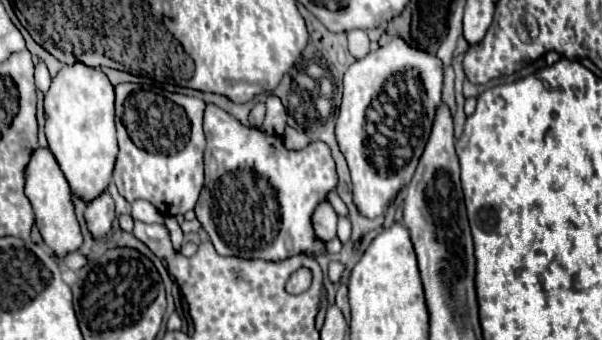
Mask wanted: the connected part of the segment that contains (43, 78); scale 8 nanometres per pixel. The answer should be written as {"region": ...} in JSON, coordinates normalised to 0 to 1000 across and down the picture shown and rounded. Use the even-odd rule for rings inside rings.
{"region":[[[73,182],[60,188],[60,253],[70,271],[76,271],[80,253],[83,253],[83,218],[80,218],[80,200],[76,200]]]}

